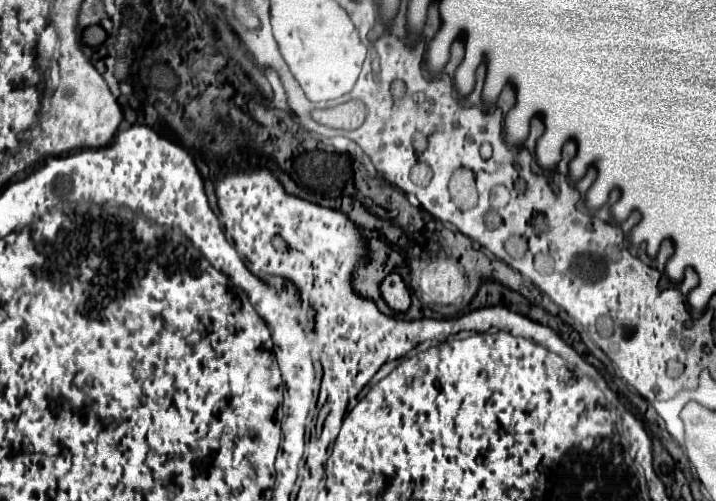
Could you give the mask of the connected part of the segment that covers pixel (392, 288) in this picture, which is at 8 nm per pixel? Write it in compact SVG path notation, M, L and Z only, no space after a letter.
M391 273L385 277L385 281L381 285L381 293L391 309L407 311L407 307L411 303L411 295L409 295L409 289L399 273Z

